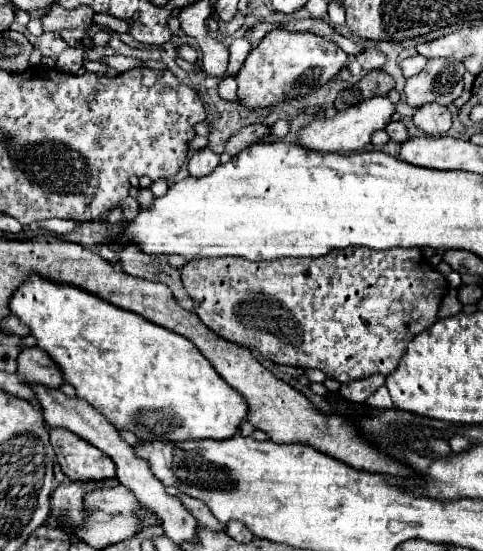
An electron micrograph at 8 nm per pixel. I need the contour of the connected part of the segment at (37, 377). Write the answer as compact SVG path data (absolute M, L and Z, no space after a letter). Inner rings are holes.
M25 348L17 358L17 374L23 382L43 384L45 388L57 388L63 384L61 372L55 362L39 348Z

